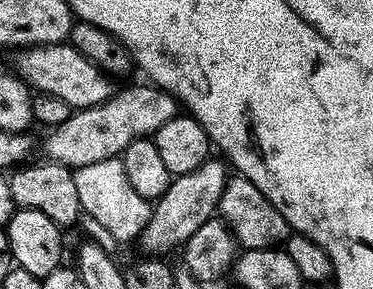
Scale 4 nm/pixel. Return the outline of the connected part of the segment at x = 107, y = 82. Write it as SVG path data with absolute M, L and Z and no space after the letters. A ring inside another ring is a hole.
M70 43L58 45L33 45L22 50L17 72L32 90L49 95L58 95L71 105L72 110L88 109L94 105L105 103L111 98L113 81L108 74L97 67L81 51L77 51Z

